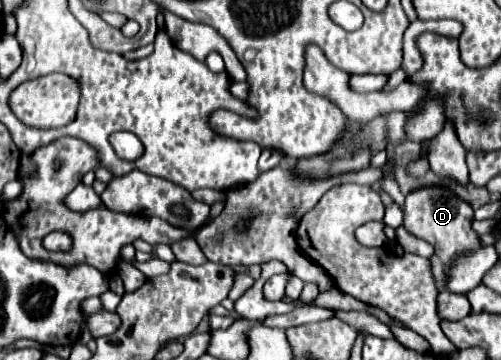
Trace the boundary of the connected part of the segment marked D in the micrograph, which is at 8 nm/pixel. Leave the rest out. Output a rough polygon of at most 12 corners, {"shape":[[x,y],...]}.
{"shape":[[446,187],[406,195],[404,229],[436,247],[442,291],[446,267],[478,249],[472,207]]}

